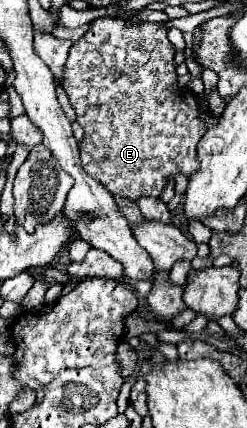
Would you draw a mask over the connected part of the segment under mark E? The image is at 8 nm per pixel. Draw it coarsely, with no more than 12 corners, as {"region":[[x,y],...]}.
{"region":[[92,21],[62,87],[82,167],[158,199],[208,127],[164,25]]}

